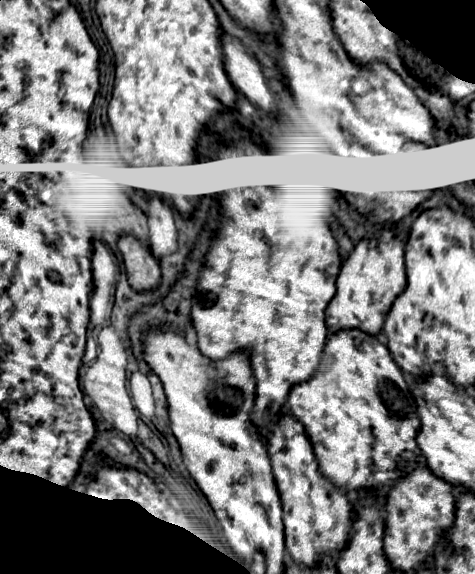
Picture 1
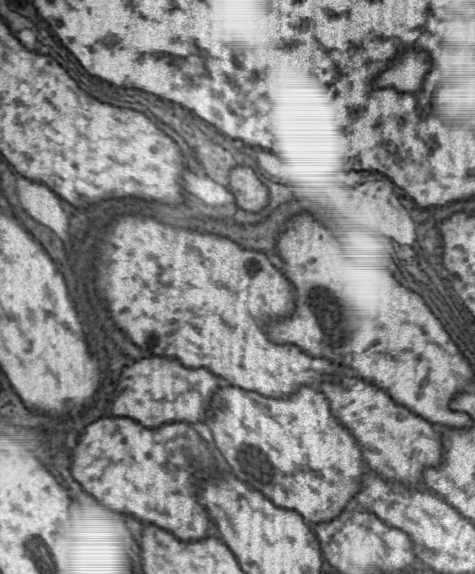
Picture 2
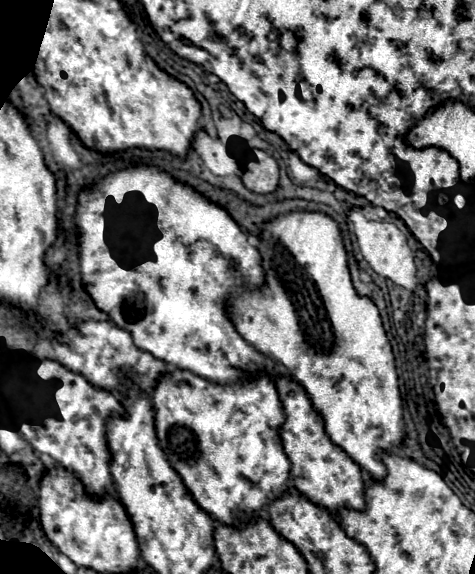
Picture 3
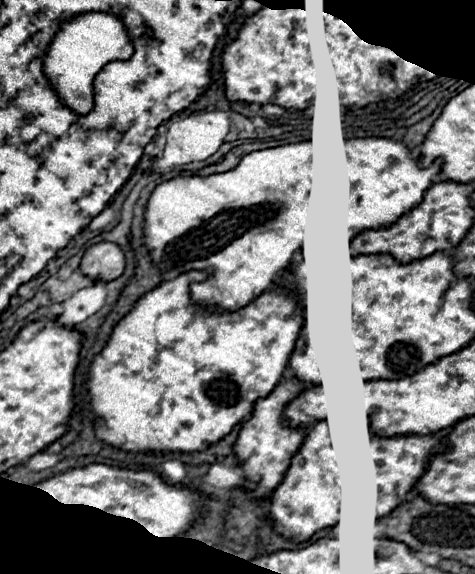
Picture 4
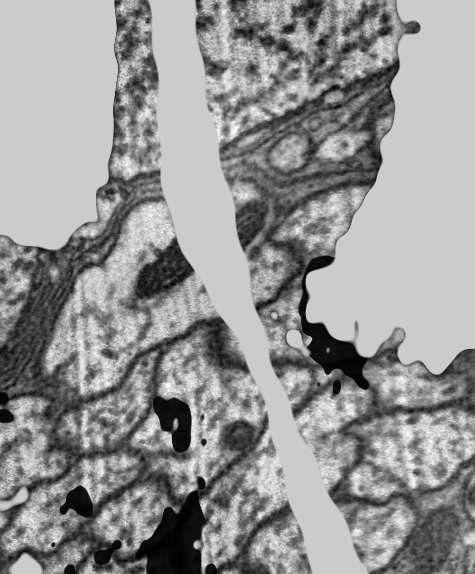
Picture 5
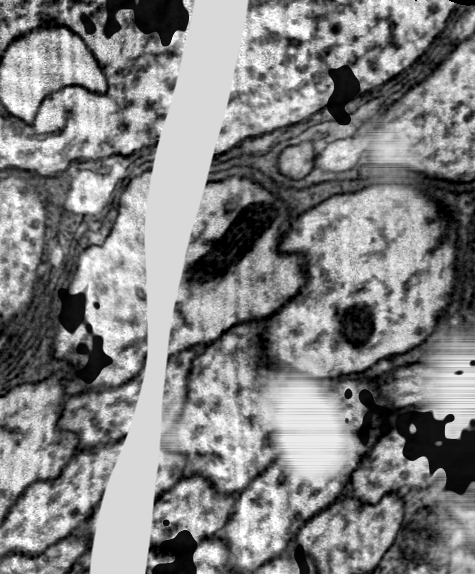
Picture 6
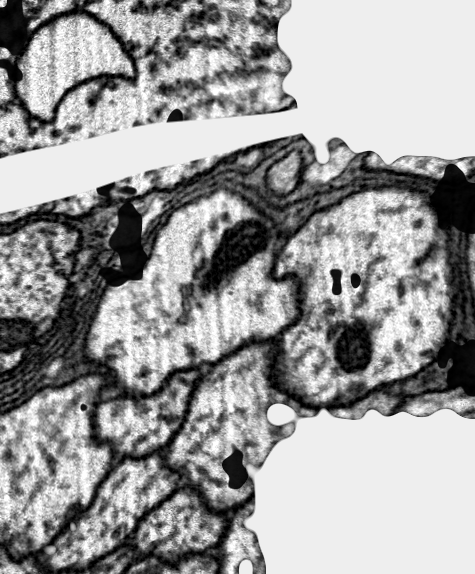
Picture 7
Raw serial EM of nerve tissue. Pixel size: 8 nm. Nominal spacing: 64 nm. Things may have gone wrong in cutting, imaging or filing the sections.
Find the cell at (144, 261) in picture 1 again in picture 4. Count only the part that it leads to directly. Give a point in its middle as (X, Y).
(105, 261)

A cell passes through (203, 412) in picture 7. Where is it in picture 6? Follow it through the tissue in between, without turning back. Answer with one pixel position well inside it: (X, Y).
(240, 410)

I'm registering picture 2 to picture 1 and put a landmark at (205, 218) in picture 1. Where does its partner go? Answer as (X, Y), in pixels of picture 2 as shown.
(185, 225)

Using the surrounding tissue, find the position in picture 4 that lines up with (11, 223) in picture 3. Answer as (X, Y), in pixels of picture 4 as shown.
(138, 509)

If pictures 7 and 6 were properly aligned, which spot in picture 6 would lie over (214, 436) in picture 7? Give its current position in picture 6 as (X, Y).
(221, 412)

